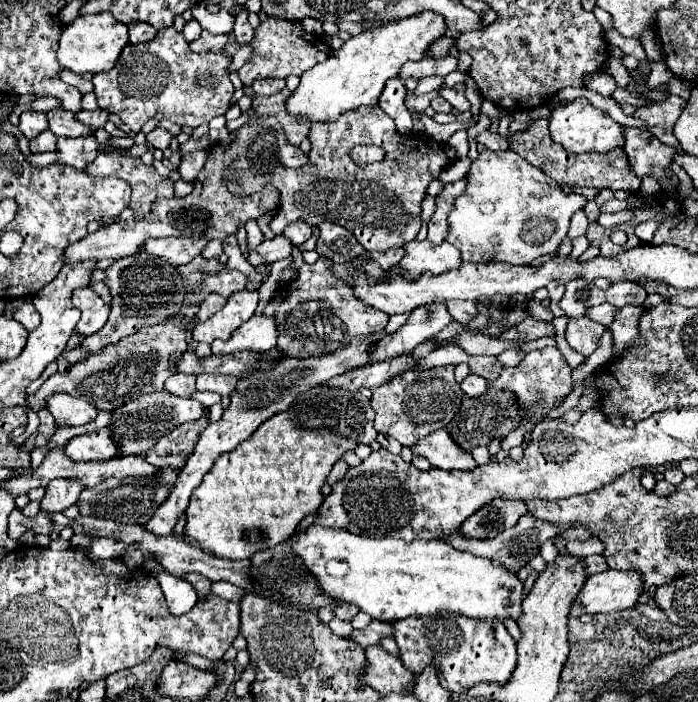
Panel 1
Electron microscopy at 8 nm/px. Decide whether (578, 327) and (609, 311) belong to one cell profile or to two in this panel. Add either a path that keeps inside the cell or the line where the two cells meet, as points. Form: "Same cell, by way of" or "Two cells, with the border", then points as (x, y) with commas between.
Two cells, with the border (586, 315), (589, 318), (591, 318), (591, 320), (594, 320), (595, 322), (598, 322), (599, 324), (603, 324), (603, 326), (606, 326), (606, 329)

